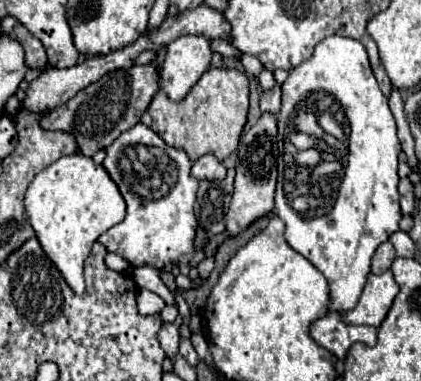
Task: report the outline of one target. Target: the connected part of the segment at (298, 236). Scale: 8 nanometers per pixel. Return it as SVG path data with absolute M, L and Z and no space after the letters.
M332 35L326 37L312 53L308 61L290 71L288 79L282 83L281 109L278 115L278 132L286 132L292 117L292 109L311 92L324 91L334 95L348 121L348 165L344 169L344 179L334 197L322 195L326 187L312 187L304 195L308 201L288 199L284 191L285 165L277 165L277 185L273 212L286 223L288 245L304 255L314 267L318 267L330 285L328 313L310 325L310 337L338 359L346 359L354 343L364 343L373 347L377 343L377 328L368 325L344 323L344 309L354 309L360 293L366 285L370 273L370 261L378 245L386 243L388 237L398 231L402 219L398 205L398 153L400 141L396 137L396 121L388 107L386 95L380 91L366 49L360 41L350 37Z

